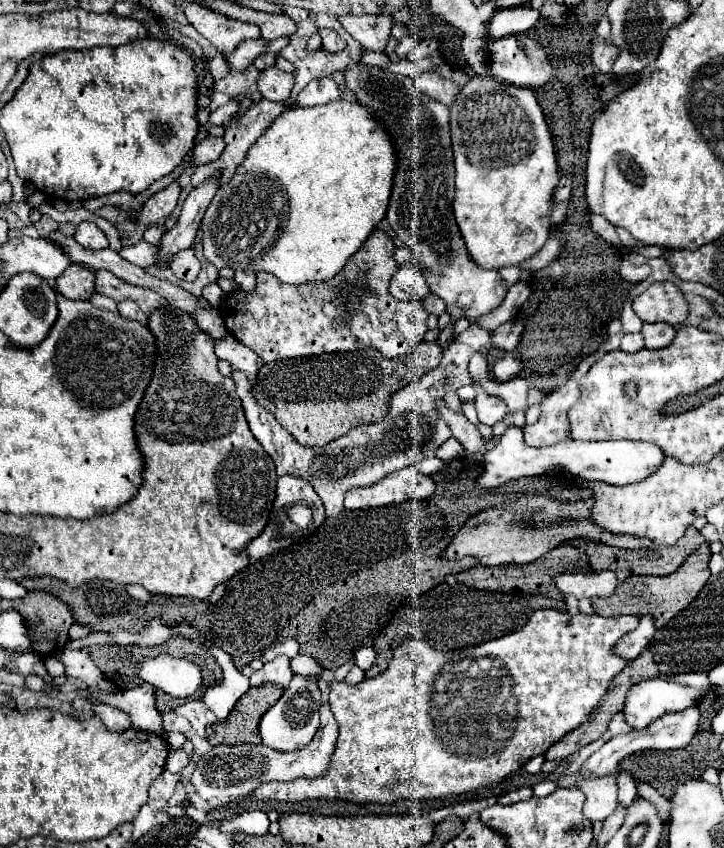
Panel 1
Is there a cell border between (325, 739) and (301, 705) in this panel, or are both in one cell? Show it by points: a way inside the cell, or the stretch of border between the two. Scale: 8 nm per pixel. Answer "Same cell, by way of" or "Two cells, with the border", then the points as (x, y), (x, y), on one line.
Two cells, with the border (262, 744), (265, 744), (272, 750), (283, 753), (300, 751), (302, 748), (310, 746), (313, 737), (315, 737), (320, 727), (319, 709), (322, 705)

